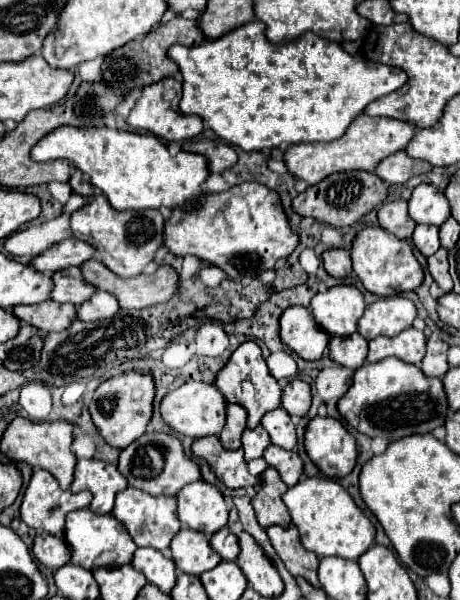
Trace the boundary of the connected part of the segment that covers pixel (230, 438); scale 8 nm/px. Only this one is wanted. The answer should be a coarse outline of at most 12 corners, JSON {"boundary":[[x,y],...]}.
{"boundary":[[229,404],[219,440],[229,450],[241,448],[247,410]]}

